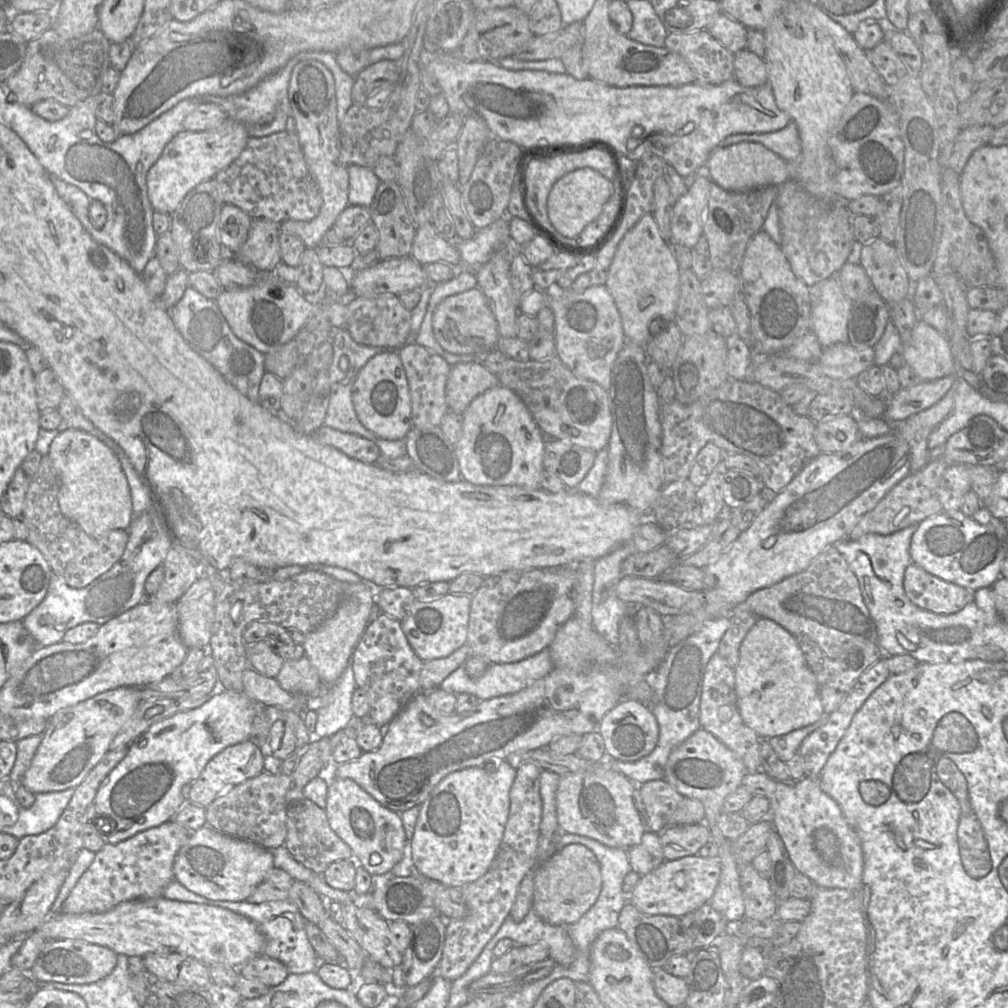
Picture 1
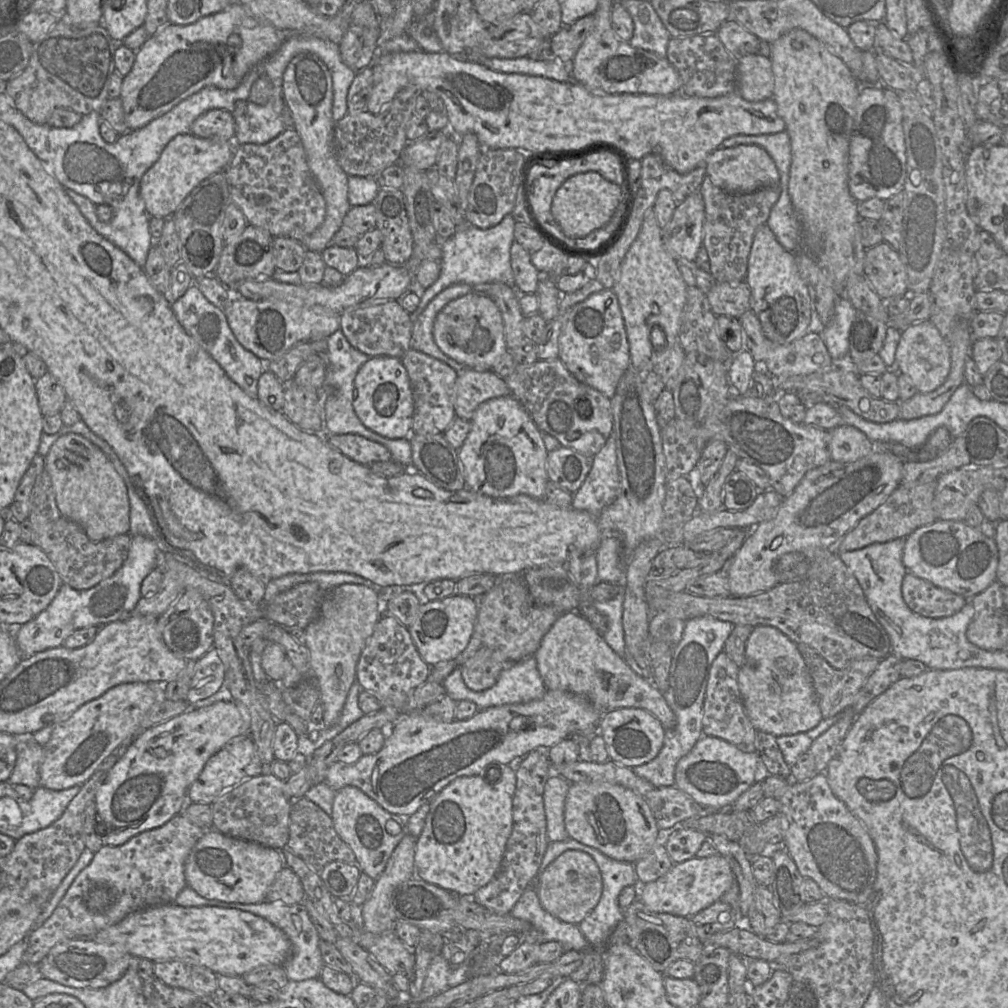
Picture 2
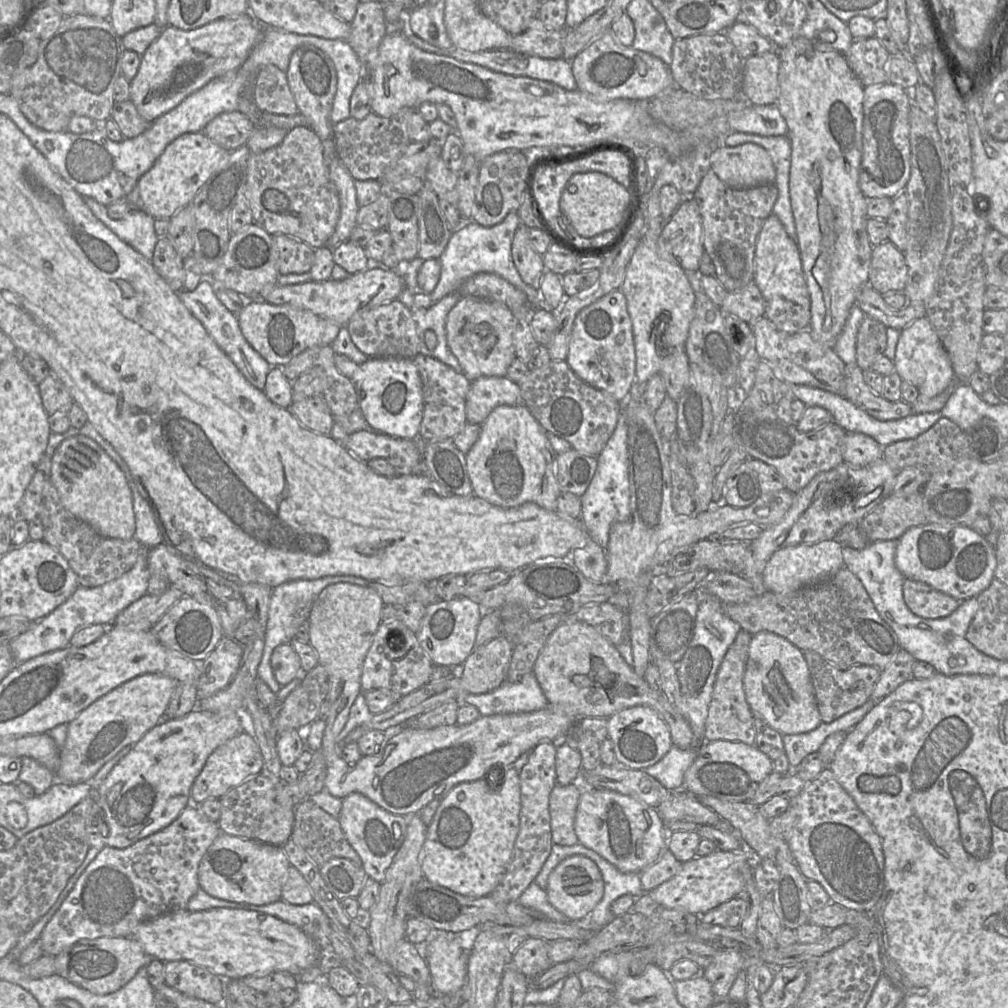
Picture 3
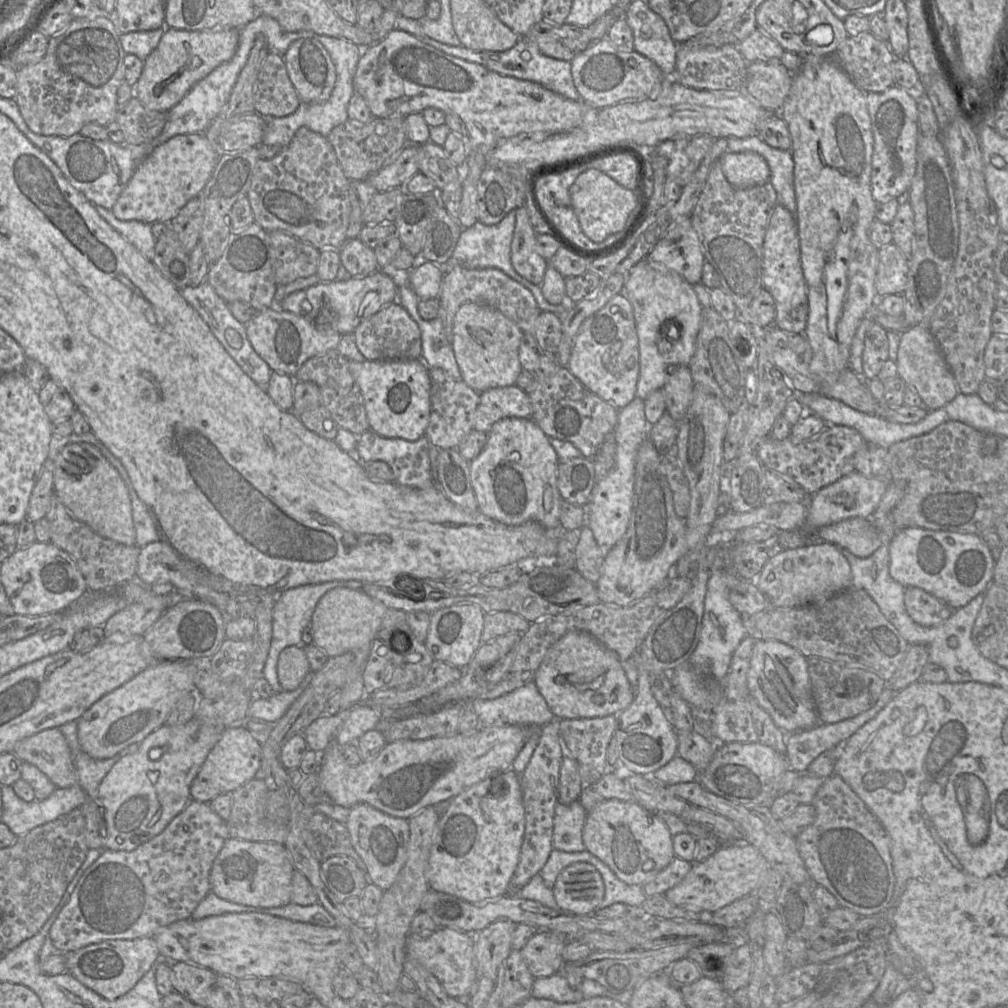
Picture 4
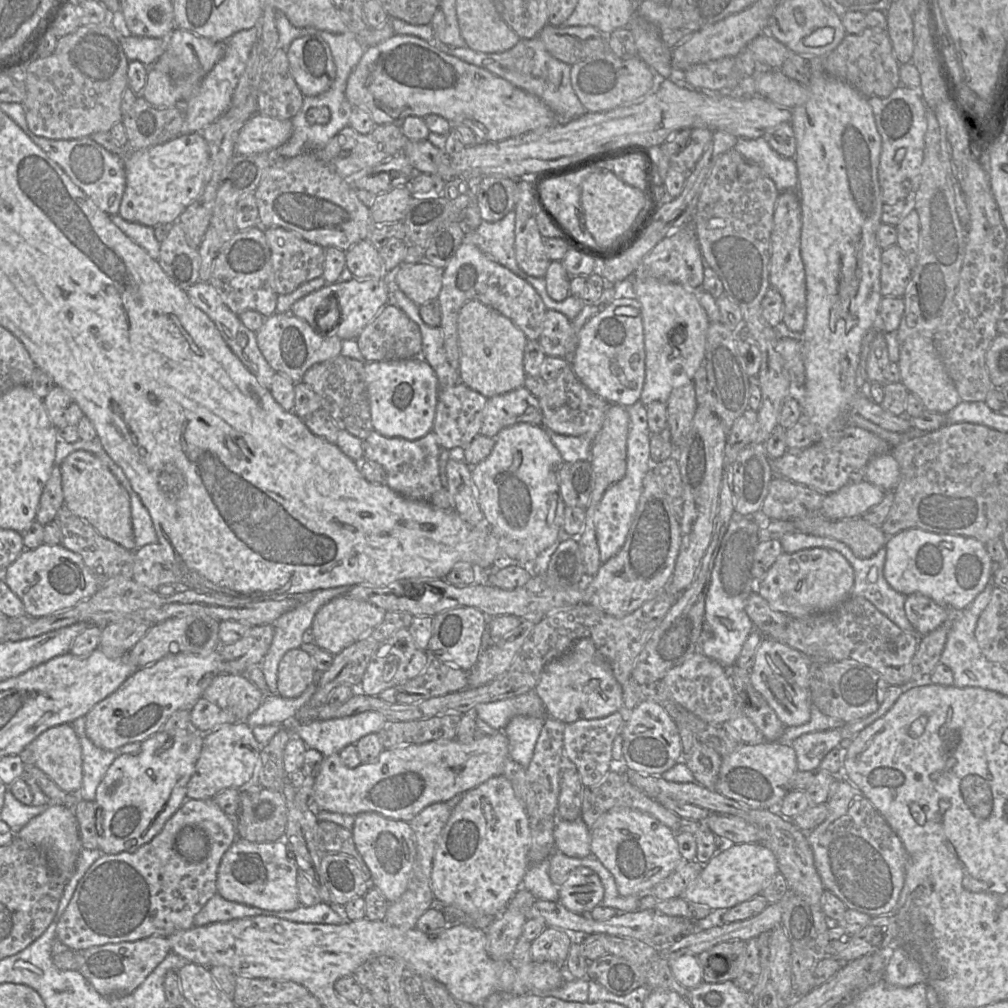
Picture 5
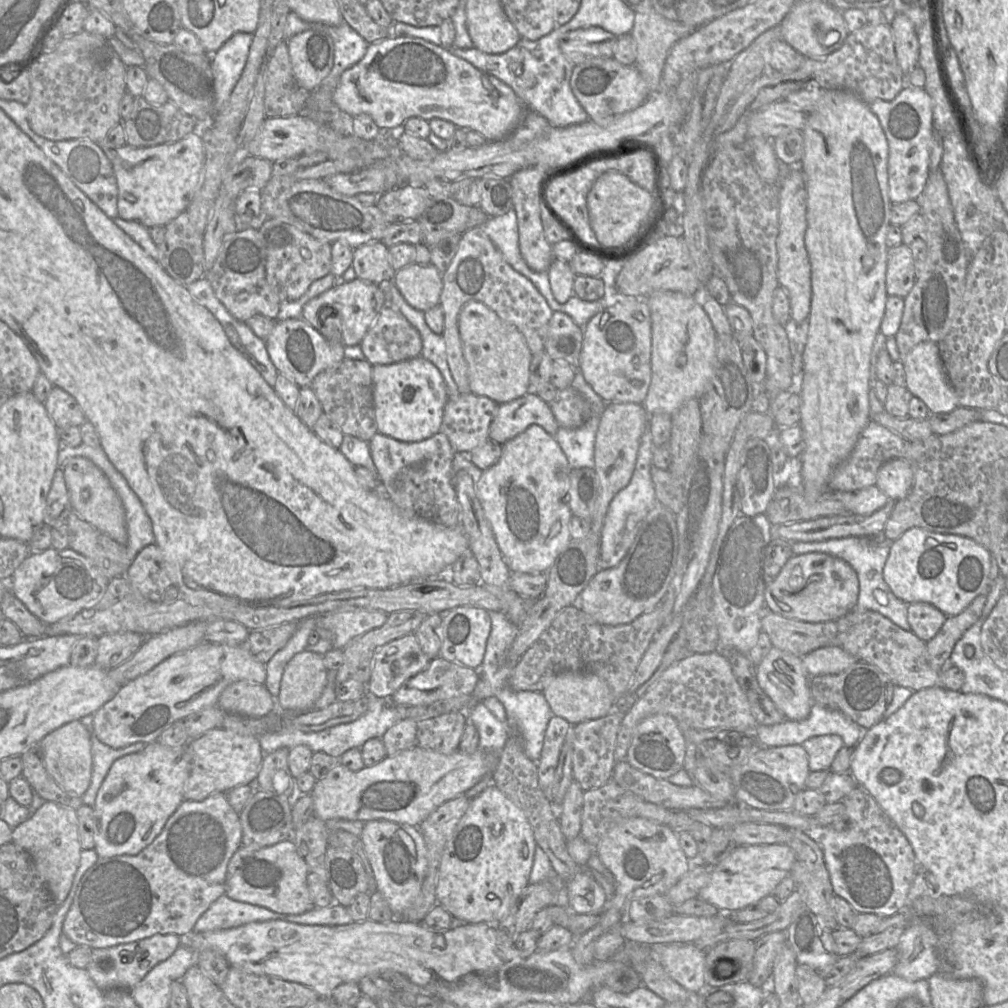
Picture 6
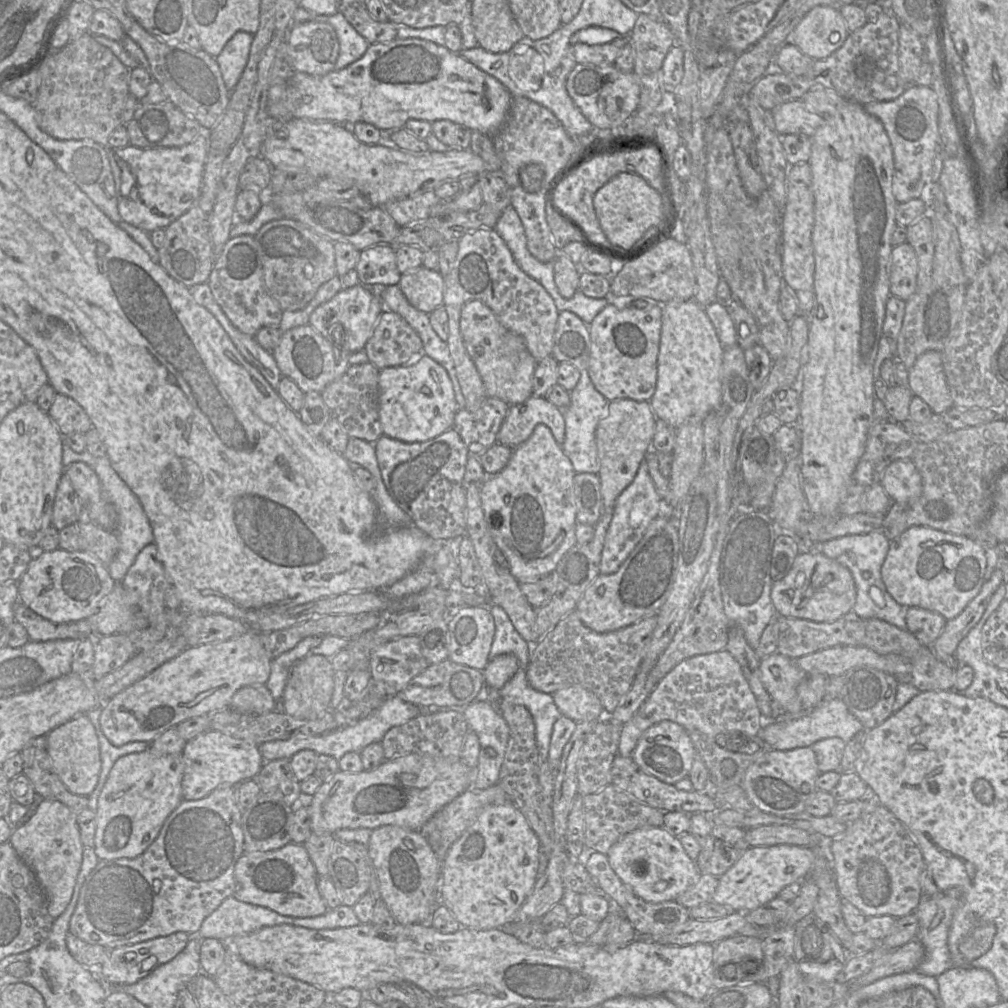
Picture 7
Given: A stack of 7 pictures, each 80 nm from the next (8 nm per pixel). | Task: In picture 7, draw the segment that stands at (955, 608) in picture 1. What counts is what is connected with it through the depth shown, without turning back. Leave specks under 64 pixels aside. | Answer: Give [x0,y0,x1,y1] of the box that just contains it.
[906,607,946,647]

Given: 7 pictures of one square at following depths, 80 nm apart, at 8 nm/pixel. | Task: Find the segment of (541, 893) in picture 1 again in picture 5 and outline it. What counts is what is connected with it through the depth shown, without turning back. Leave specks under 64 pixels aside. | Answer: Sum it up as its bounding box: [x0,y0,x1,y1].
[558,866,604,915]

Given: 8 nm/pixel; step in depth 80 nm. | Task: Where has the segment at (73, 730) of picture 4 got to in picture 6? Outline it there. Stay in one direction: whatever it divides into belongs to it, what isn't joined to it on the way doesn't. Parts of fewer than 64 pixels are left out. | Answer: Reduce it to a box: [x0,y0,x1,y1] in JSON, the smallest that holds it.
[80,714,148,809]

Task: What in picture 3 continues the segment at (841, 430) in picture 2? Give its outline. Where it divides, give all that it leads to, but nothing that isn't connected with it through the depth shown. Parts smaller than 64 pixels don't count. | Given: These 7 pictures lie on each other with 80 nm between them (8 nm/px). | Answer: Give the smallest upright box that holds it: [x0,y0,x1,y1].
[843,432,883,468]

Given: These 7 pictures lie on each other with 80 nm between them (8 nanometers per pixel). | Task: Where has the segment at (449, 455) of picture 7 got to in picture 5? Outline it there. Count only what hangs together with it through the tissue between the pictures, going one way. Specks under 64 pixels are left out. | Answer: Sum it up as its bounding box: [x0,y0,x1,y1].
[362,431,454,510]

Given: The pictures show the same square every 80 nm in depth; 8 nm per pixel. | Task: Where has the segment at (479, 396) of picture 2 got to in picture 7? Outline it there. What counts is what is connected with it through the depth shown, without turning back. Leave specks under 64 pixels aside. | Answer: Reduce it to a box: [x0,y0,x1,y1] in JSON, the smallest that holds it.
[497,395,565,449]

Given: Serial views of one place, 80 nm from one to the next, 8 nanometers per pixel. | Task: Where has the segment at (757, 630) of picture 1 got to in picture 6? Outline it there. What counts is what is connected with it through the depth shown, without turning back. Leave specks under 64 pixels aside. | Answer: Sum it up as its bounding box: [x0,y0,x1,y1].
[756,647,813,720]

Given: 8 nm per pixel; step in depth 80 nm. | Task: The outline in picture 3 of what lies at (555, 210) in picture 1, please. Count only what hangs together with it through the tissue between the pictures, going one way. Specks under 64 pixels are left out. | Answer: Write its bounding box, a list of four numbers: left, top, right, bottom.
[560,171,629,237]

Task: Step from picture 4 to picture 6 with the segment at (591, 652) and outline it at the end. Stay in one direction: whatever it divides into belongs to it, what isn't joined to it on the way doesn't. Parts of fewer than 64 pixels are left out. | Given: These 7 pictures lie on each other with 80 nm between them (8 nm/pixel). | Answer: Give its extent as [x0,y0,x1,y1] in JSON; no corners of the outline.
[542,672,614,725]

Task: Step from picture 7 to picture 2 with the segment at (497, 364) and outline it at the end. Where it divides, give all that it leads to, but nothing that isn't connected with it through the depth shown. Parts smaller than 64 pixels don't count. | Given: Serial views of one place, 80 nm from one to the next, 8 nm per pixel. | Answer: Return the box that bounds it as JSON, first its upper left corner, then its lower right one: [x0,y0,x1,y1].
[433,290,508,371]

